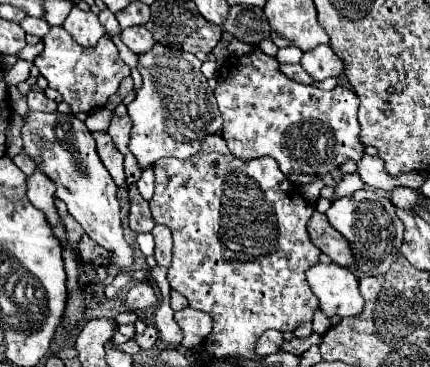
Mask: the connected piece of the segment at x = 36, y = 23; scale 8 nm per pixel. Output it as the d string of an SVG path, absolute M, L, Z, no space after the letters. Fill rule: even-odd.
M27 16L27 18L21 20L21 26L23 26L23 30L25 30L27 34L39 36L39 38L43 38L43 36L49 32L49 24L47 24L45 20L41 20L41 18L31 18L31 16Z

